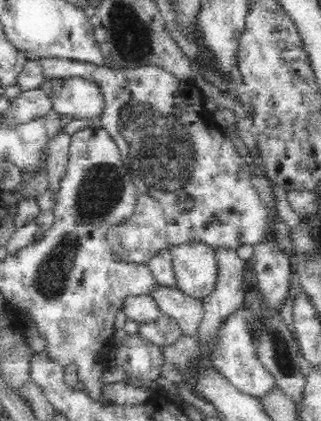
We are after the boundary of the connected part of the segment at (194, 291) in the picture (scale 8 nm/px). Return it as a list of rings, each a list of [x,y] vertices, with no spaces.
[[[186,244],[170,246],[174,285],[188,300],[201,302],[213,291],[216,277],[211,246]]]

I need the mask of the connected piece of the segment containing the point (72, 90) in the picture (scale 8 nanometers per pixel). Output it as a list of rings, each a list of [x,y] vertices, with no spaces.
[[[78,77],[63,79],[61,87],[51,94],[52,109],[72,120],[98,120],[105,102],[96,83]]]

